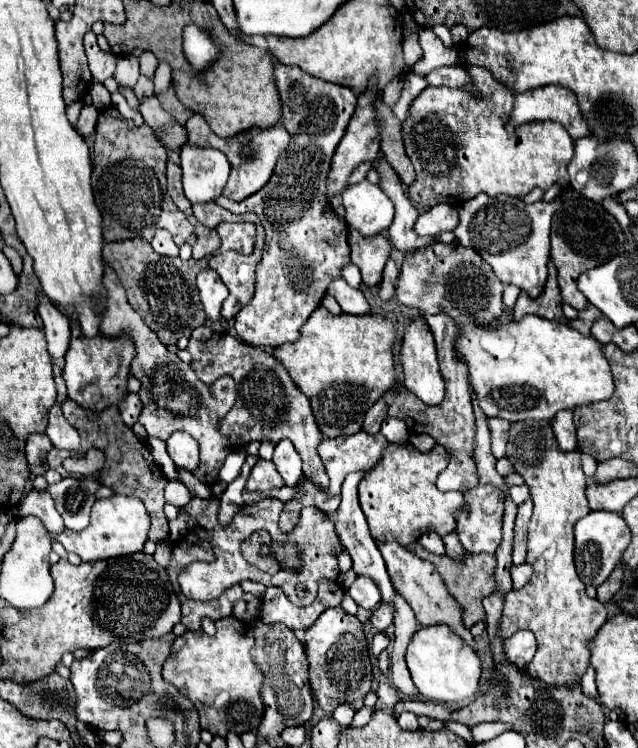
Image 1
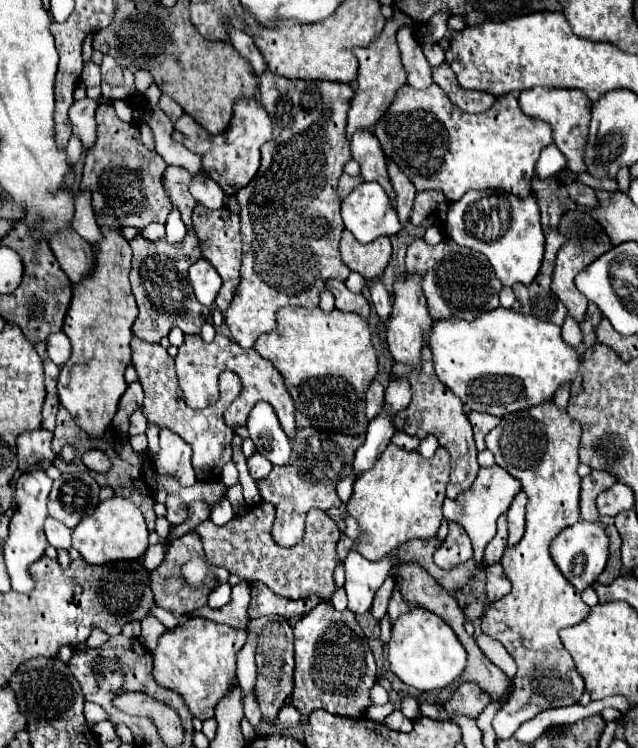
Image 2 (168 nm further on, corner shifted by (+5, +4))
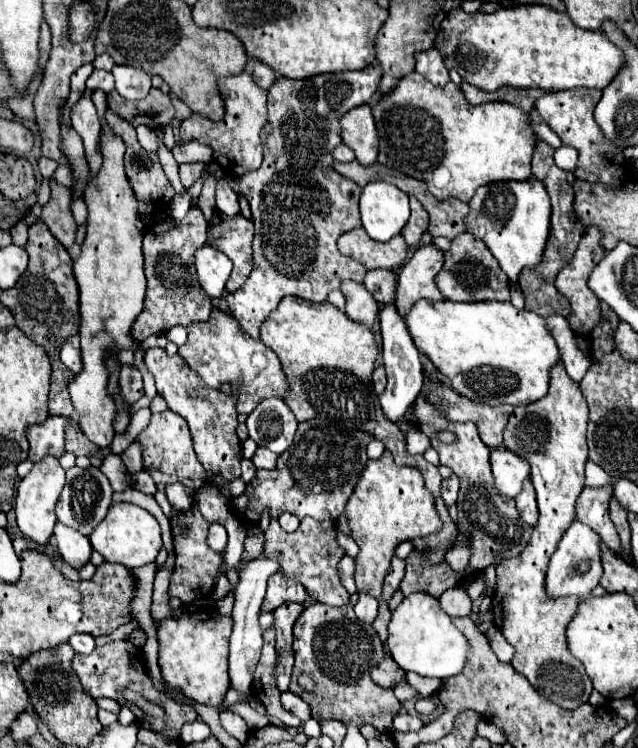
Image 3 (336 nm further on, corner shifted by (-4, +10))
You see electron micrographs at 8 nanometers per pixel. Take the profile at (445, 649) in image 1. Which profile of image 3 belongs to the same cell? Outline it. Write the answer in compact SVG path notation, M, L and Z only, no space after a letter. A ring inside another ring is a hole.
M415 592L403 598L403 602L395 608L391 622L387 626L389 638L387 648L393 660L405 672L417 672L421 676L431 678L451 678L463 670L467 660L467 640L455 628L451 618L441 610L439 600L425 592Z

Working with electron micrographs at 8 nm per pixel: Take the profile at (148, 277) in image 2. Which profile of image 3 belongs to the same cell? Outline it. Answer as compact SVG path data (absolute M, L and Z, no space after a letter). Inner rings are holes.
M191 208L179 222L169 218L165 222L155 222L145 230L143 254L145 254L145 274L147 274L147 296L145 308L135 318L131 326L131 336L139 342L151 334L163 334L173 326L187 326L191 322L207 320L211 314L211 298L199 286L197 272L193 266L193 254L207 240L207 222L201 210Z

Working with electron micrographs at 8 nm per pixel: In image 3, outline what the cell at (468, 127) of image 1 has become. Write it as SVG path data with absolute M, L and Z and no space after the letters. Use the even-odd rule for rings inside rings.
M411 72L405 74L405 78L399 78L393 90L375 100L373 118L379 134L377 162L393 170L401 168L403 174L423 180L429 192L439 200L459 198L461 202L469 202L475 190L483 184L495 180L531 178L531 154L535 148L535 132L529 126L531 116L507 102L487 102L473 106L453 82L449 82L445 88L437 88L421 74Z

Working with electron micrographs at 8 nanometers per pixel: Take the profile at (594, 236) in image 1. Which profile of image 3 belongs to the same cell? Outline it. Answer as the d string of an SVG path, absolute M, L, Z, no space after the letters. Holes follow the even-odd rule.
M589 228L583 236L583 240L579 242L579 248L573 256L573 262L567 264L559 274L557 274L557 282L555 282L555 288L569 300L569 306L571 306L571 314L567 316L569 320L569 326L571 330L575 332L575 336L589 336L591 330L601 322L601 310L599 310L599 298L589 290L587 286L587 280L589 280L589 274L593 272L593 268L601 262L601 258L605 256L605 250L601 248L599 244L599 238L601 238L601 232L597 228Z

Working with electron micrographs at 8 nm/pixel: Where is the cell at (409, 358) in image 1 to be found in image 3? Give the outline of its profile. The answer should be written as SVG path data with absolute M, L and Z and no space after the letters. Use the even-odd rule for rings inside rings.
M435 244L421 246L413 258L401 268L395 308L399 314L407 314L415 300L443 300L435 284L435 276L443 266L443 252Z

